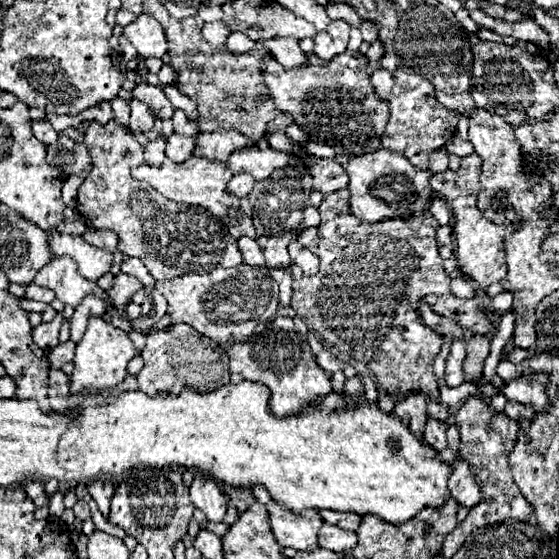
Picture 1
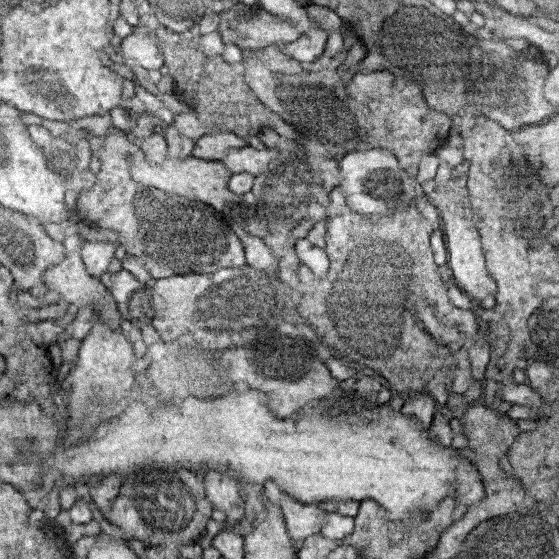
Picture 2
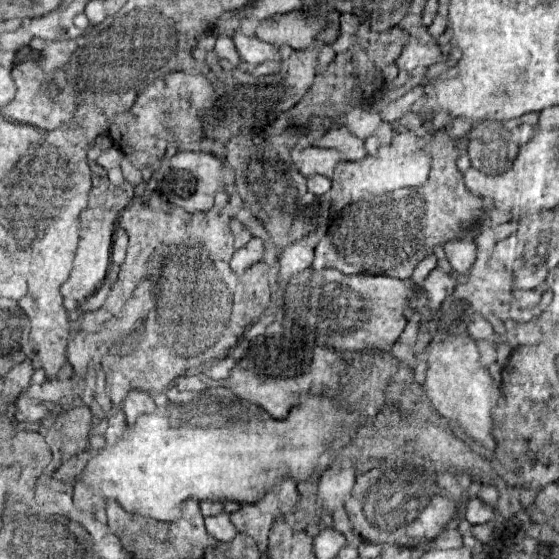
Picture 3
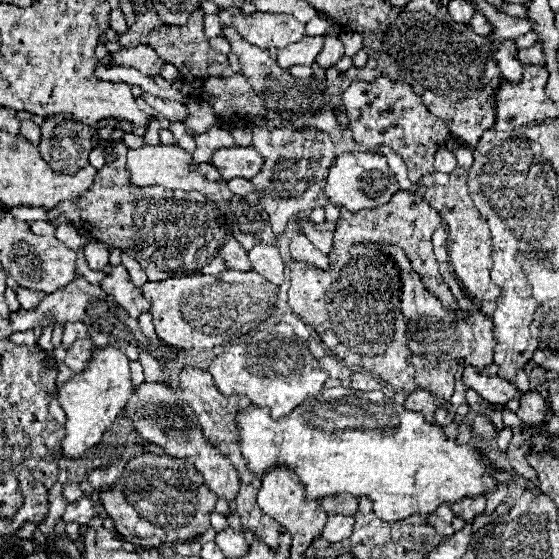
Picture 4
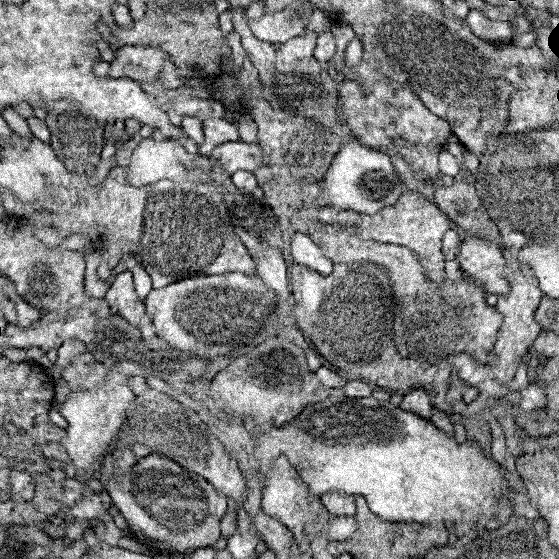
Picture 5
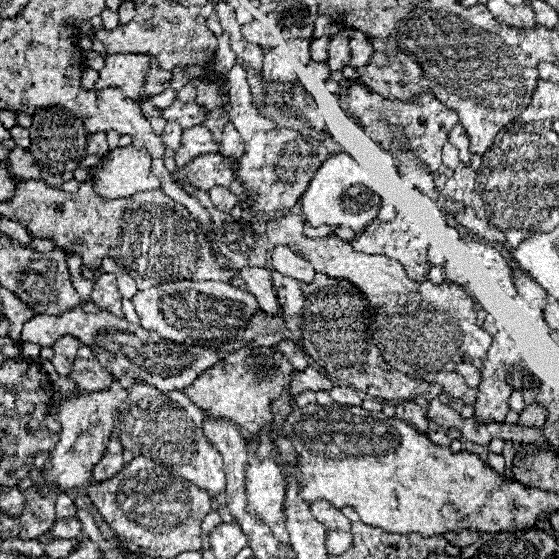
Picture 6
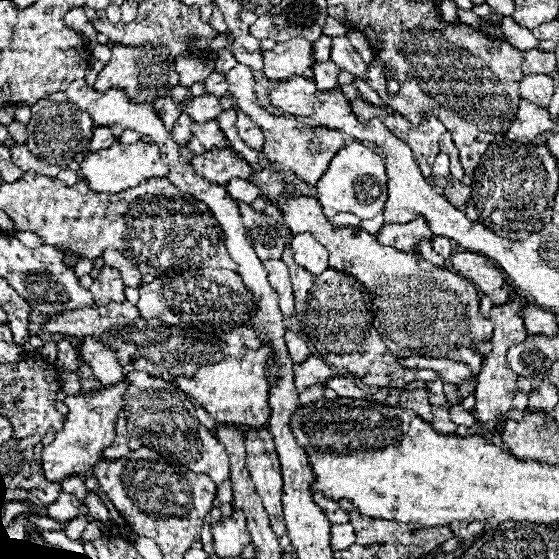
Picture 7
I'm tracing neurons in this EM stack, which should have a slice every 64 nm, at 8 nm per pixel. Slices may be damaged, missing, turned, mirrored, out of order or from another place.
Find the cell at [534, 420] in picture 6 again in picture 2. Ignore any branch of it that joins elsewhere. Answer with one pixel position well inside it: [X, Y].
[518, 412]

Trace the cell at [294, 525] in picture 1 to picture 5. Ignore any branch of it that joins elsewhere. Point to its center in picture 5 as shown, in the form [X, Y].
[284, 495]

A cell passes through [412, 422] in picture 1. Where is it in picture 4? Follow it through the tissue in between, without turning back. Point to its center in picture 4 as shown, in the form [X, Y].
[421, 401]

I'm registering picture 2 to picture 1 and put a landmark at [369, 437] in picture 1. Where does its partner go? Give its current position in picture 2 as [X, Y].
[374, 433]

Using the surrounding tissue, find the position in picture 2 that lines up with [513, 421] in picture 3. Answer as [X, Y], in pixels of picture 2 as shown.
[45, 421]

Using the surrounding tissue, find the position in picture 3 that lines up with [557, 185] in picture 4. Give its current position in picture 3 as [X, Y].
[1, 185]

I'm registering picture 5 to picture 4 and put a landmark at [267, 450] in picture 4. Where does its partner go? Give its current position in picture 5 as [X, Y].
[272, 457]

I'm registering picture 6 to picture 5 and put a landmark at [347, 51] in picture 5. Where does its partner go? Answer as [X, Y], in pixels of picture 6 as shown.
[352, 51]

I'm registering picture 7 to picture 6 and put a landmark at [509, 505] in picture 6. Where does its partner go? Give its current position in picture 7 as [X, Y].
[517, 488]

